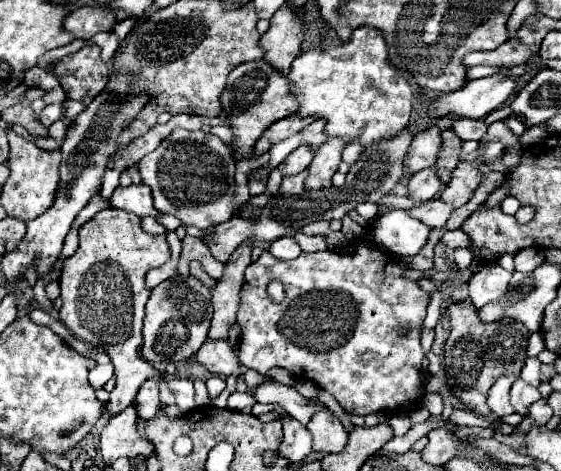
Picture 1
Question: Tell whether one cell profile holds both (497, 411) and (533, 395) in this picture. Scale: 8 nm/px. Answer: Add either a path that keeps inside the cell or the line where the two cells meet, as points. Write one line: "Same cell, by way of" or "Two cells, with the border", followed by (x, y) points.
Two cells, with the border (515, 413), (515, 409), (513, 408), (513, 406), (511, 406), (510, 403), (509, 392), (510, 387), (513, 385), (513, 382), (517, 380), (518, 377)

